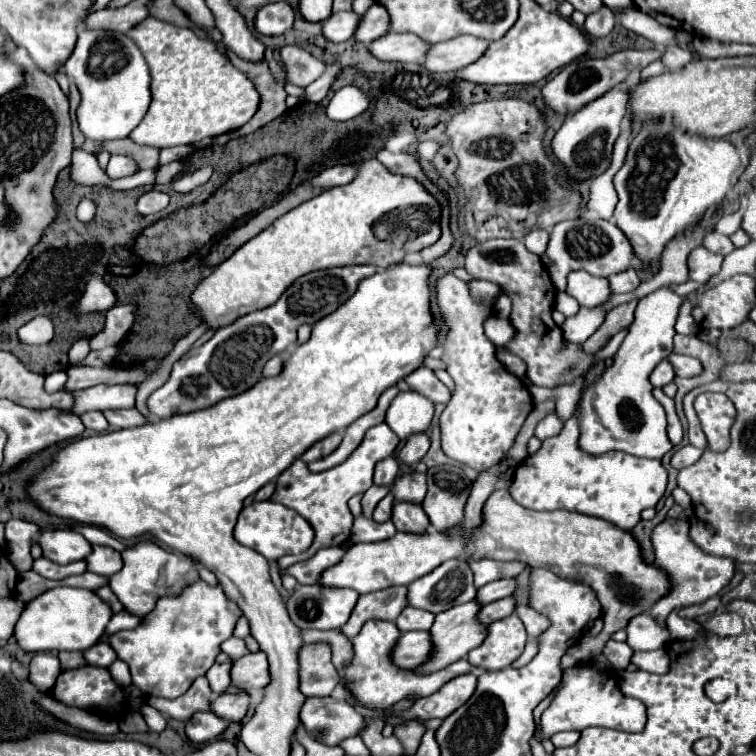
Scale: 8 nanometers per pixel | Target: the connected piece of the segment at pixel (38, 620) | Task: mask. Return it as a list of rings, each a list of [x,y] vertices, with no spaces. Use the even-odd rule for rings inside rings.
[[[56,587],[28,603],[14,627],[14,637],[24,651],[86,651],[96,645],[106,633],[106,625],[112,619],[112,609],[94,591]]]

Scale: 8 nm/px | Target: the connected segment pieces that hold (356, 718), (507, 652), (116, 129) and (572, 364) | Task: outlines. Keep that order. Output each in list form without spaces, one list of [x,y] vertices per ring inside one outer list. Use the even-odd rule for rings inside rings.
[[[340,695],[326,699],[310,697],[300,711],[300,719],[308,735],[324,745],[338,745],[348,737],[356,737],[366,729],[366,719],[354,711]]]
[[[516,615],[494,621],[486,627],[486,639],[480,647],[472,649],[468,661],[474,667],[498,671],[516,661],[526,645],[524,623]]]
[[[82,29],[78,33],[76,47],[72,55],[64,63],[64,71],[72,81],[76,83],[80,91],[80,105],[76,109],[76,121],[80,131],[94,141],[112,141],[112,139],[124,139],[146,115],[146,109],[150,105],[150,75],[148,65],[144,63],[144,57],[140,55],[138,47],[126,37],[126,35],[108,35],[108,31],[88,31]]]
[[[488,239],[484,243],[476,243],[466,253],[464,269],[474,279],[496,283],[512,299],[510,323],[516,333],[506,347],[526,363],[526,375],[534,385],[570,385],[576,377],[584,375],[592,367],[594,355],[586,353],[580,345],[566,341],[562,329],[554,323],[552,311],[556,307],[556,287],[550,279],[548,267],[538,255],[530,253],[520,239]]]

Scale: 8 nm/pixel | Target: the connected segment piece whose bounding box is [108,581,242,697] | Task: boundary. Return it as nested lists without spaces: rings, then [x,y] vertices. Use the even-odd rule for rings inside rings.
[[[200,581],[186,587],[182,597],[160,599],[142,625],[130,631],[118,631],[108,641],[118,659],[128,663],[132,685],[146,697],[178,697],[190,689],[196,677],[212,667],[214,657],[220,653],[220,643],[232,635],[240,615],[242,611],[236,603],[230,603],[220,585],[210,587]]]

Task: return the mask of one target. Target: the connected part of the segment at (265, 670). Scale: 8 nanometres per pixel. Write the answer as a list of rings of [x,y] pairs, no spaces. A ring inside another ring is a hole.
[[[248,653],[244,655],[244,659],[236,661],[232,665],[232,681],[242,689],[264,689],[266,685],[270,685],[272,675],[266,653]]]

